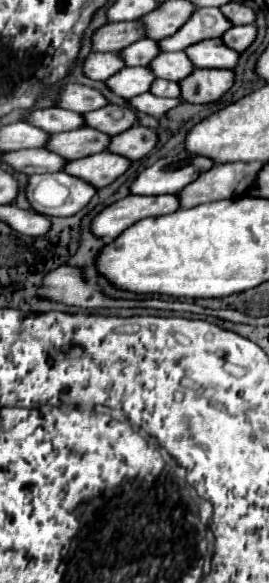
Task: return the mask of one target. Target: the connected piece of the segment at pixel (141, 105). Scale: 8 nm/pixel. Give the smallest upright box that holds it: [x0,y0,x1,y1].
[128,93,180,117]

